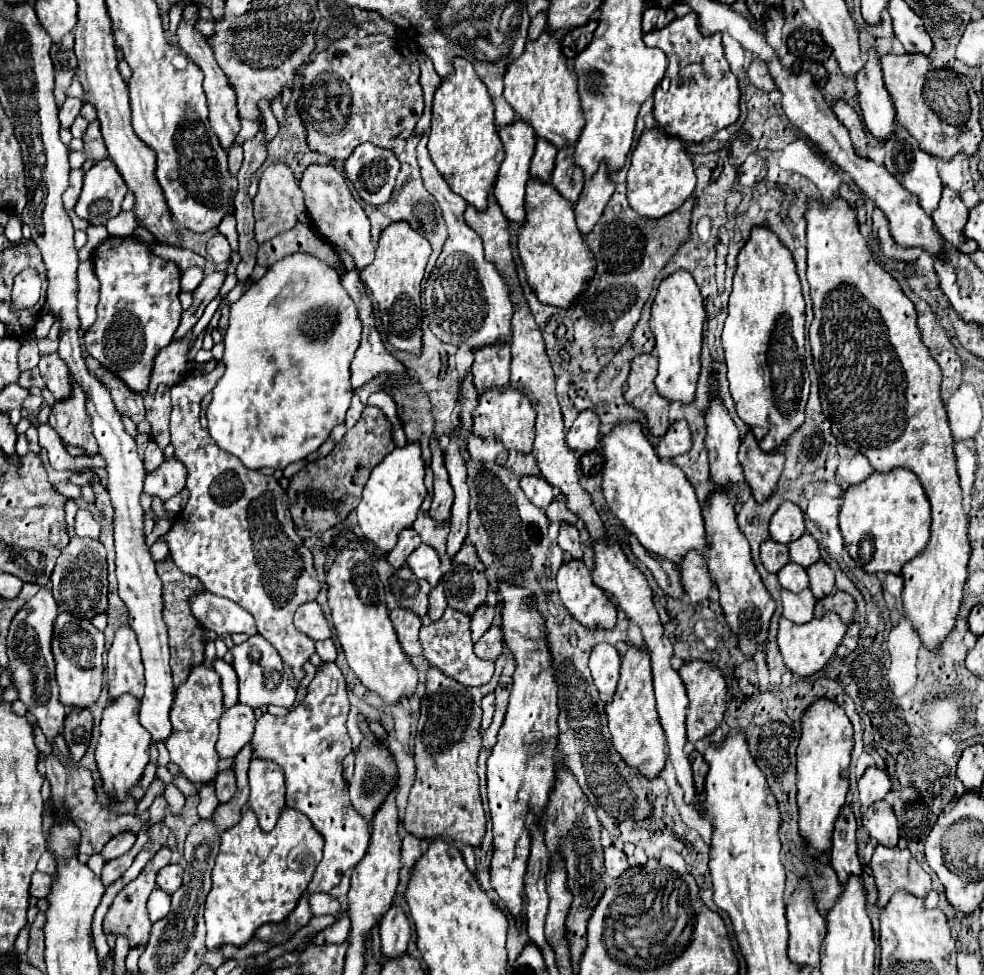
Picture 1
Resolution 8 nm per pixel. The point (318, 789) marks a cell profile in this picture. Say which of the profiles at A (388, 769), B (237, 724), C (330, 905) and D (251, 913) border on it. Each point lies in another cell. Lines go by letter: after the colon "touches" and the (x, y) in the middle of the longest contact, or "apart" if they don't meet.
A: touches (354, 806)
B: touches (253, 731)
C: touches (318, 892)
D: touches (317, 832)

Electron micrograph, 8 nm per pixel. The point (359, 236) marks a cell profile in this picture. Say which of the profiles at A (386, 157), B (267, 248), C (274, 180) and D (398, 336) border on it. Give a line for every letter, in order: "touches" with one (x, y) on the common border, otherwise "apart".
A: touches (343, 172)
B: touches (319, 233)
C: touches (303, 194)
D: touches (372, 260)

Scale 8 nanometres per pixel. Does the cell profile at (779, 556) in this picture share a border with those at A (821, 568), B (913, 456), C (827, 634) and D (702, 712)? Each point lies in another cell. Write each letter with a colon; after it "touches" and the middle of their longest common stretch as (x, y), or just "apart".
A: apart
B: apart
C: apart
D: apart

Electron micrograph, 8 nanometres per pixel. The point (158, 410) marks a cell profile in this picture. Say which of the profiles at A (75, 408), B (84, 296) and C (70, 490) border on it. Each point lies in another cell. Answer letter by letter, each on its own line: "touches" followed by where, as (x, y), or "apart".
A: apart
B: apart
C: apart

